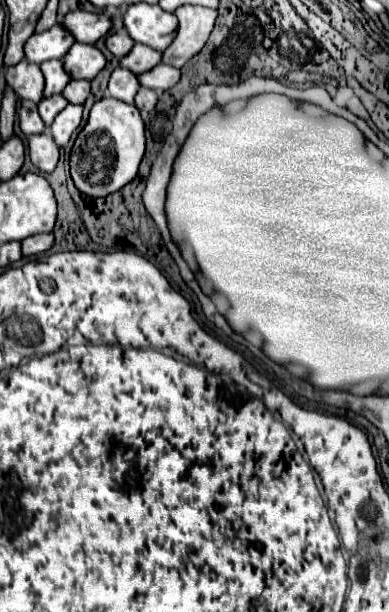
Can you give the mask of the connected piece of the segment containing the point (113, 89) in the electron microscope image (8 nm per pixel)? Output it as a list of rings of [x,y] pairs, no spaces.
[[[115,68],[113,74],[111,74],[107,92],[109,92],[113,98],[121,100],[121,102],[133,104],[135,94],[137,94],[139,88],[141,88],[141,84],[139,84],[139,80],[137,80],[137,76],[135,76],[133,72],[129,72],[129,70],[125,70],[125,68]]]

